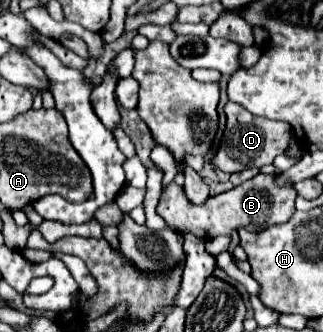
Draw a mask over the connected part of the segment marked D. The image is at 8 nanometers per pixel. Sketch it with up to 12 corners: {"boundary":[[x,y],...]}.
{"boundary":[[238,103],[214,165],[224,173],[262,167],[292,141],[284,121],[256,117]]}

